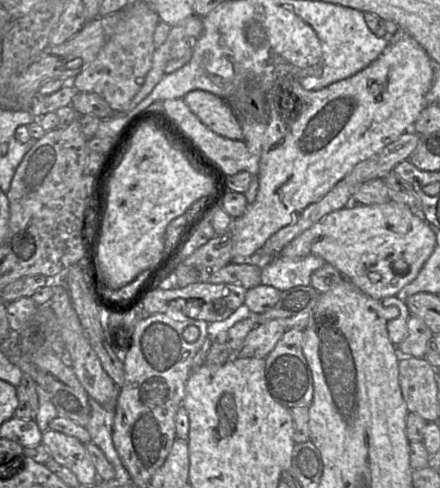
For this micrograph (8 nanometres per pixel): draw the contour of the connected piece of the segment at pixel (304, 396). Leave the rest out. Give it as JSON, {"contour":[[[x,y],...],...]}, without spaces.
{"contour":[[[286,329],[274,349],[265,358],[265,378],[272,397],[287,409],[311,405],[313,401],[313,380],[303,354],[303,330]]]}

